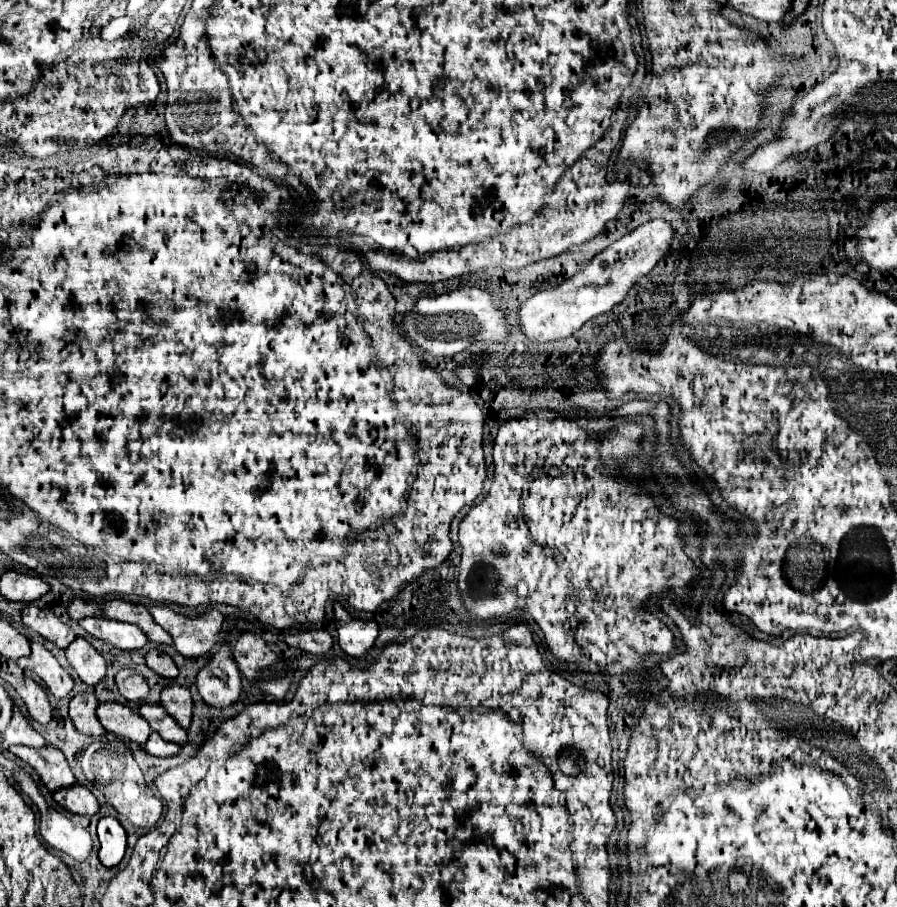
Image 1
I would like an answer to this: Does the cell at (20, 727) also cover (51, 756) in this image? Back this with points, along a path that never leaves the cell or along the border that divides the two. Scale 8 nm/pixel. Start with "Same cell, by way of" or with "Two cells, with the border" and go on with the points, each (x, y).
Two cells, with the border (7, 747), (9, 745), (26, 745), (27, 747), (32, 748), (43, 748), (45, 747), (45, 745), (47, 745), (48, 741)

